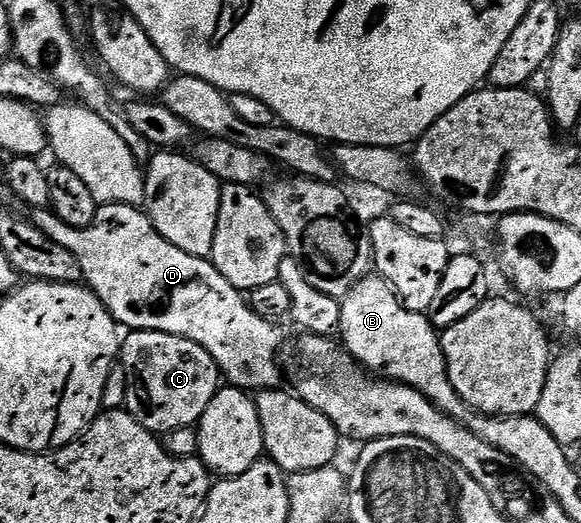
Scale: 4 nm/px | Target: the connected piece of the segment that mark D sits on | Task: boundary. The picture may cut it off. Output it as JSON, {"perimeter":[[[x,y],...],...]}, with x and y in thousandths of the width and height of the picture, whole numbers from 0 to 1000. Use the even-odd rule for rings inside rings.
{"perimeter":[[[176,392],[165,419],[151,434],[117,434],[110,419],[93,409],[93,402],[60,400],[55,407],[59,430],[90,465],[103,465],[103,472],[117,472],[124,488],[131,488],[131,503],[138,503],[141,537],[179,579],[205,623],[224,633],[253,629],[270,637],[287,637],[336,652],[375,698],[377,715],[389,721],[398,738],[418,748],[449,748],[477,744],[487,734],[485,706],[478,700],[478,673],[485,667],[485,637],[470,614],[456,614],[441,595],[430,591],[429,574],[418,554],[410,553],[368,509],[367,497],[324,488],[324,480],[310,480],[258,424],[258,415],[234,392]]]}

